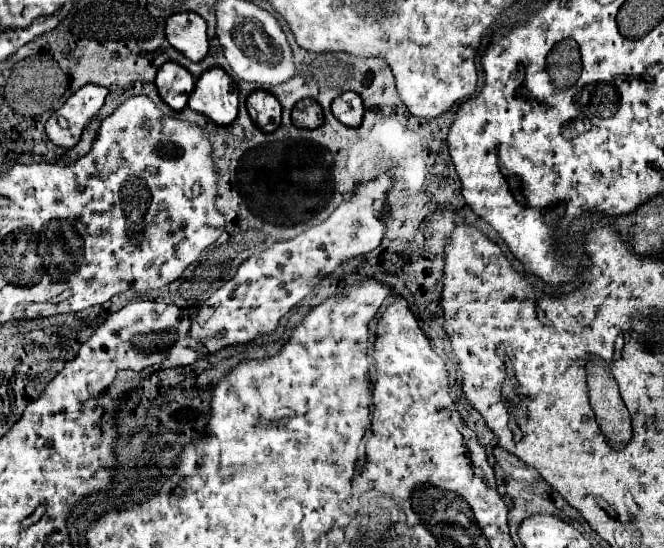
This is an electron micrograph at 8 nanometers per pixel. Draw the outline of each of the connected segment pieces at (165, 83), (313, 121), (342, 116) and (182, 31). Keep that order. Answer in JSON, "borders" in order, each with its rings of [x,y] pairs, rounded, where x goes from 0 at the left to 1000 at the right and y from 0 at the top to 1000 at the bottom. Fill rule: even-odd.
{"borders":[[[[250,113],[244,120],[244,128],[238,128],[235,161],[238,161],[241,179],[259,201],[271,204],[271,201],[280,197],[283,175],[292,164],[292,142],[280,124],[274,124],[274,120],[262,117],[262,113]]],[[[452,182],[440,201],[440,223],[449,234],[482,234],[488,226],[488,204],[473,182]]],[[[518,168],[515,175],[509,175],[500,186],[500,208],[527,234],[536,234],[539,226],[545,226],[545,208],[548,208],[548,193],[545,193],[545,179],[536,168]]],[[[271,22],[256,29],[250,36],[250,69],[289,113],[304,113],[304,106],[310,106],[316,91],[310,66],[310,36],[304,36],[292,22]]]]}

